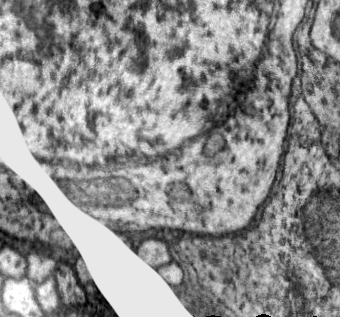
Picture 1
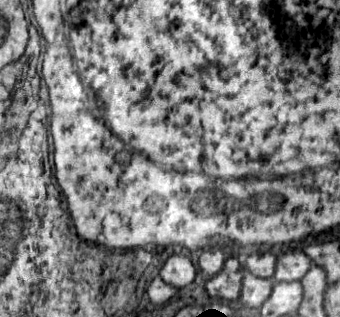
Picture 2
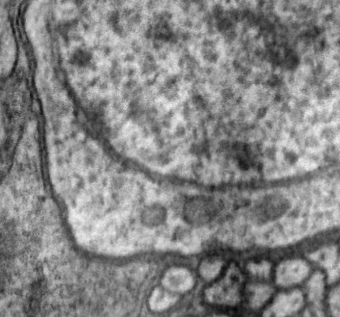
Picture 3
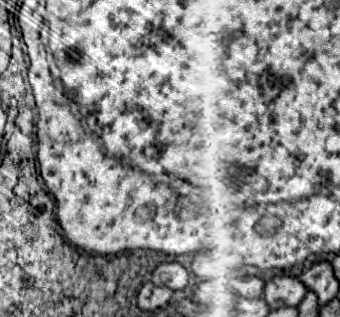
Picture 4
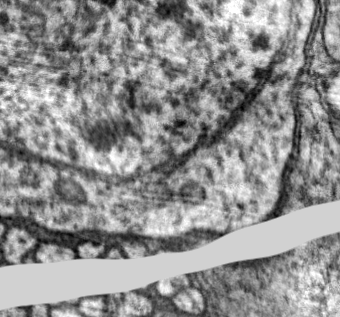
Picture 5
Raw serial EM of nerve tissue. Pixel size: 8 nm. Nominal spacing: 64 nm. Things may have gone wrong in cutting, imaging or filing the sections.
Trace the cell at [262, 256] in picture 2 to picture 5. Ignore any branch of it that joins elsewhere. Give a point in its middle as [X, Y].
[92, 250]

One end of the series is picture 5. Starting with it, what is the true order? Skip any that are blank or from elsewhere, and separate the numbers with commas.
5, 4, 3, 2, 1

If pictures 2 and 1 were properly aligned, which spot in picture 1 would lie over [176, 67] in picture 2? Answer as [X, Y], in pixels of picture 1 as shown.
[165, 51]

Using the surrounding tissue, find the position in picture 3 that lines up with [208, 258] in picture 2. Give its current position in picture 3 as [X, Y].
[206, 266]

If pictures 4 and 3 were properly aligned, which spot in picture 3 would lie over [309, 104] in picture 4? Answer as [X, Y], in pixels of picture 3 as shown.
[313, 83]

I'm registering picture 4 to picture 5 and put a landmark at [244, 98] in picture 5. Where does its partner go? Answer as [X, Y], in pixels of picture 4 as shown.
[89, 123]

